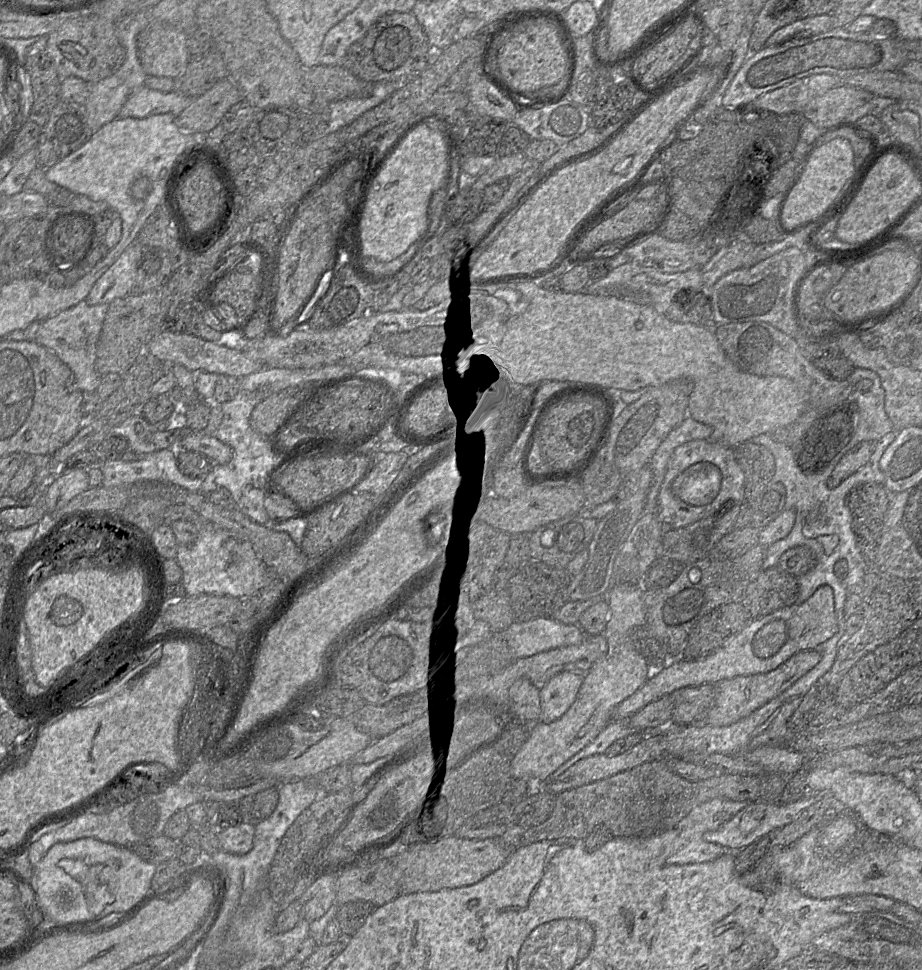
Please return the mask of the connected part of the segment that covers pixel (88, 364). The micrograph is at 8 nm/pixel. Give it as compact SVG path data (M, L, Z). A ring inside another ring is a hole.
M85 301L40 322L35 341L53 351L72 371L75 387L95 392L102 375L95 369L97 344L108 311L108 304L89 305Z

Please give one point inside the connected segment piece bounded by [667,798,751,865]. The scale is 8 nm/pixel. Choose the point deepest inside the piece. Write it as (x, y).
(689, 847)

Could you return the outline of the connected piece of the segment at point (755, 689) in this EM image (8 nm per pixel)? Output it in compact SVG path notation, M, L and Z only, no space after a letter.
M816 649L800 651L770 672L734 677L714 684L714 701L704 724L728 726L750 715L784 692L800 677L816 666L820 659L821 655Z

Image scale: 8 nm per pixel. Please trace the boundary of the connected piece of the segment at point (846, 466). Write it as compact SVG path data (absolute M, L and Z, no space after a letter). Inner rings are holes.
M861 441L849 449L834 468L827 479L827 486L835 488L845 479L864 466L870 459L875 448L875 442Z

